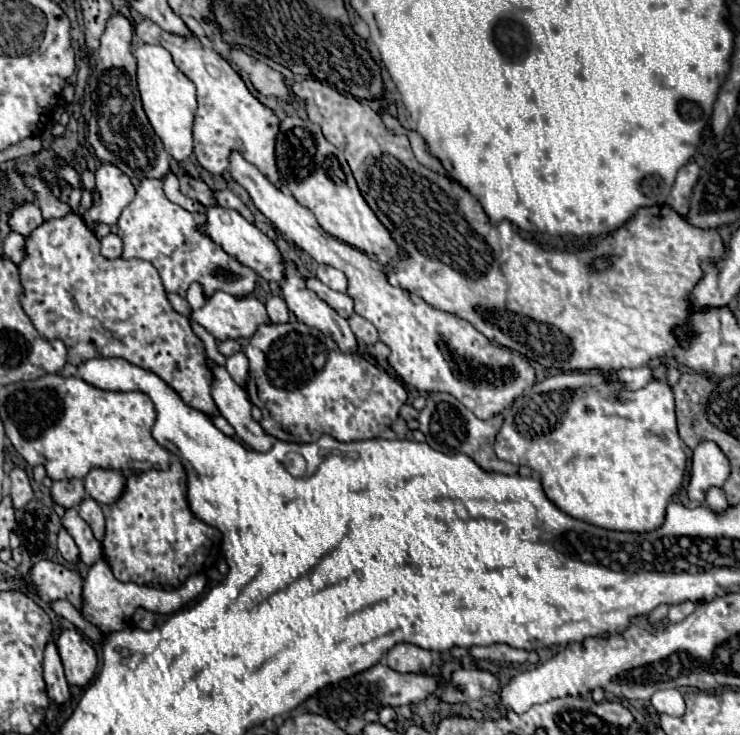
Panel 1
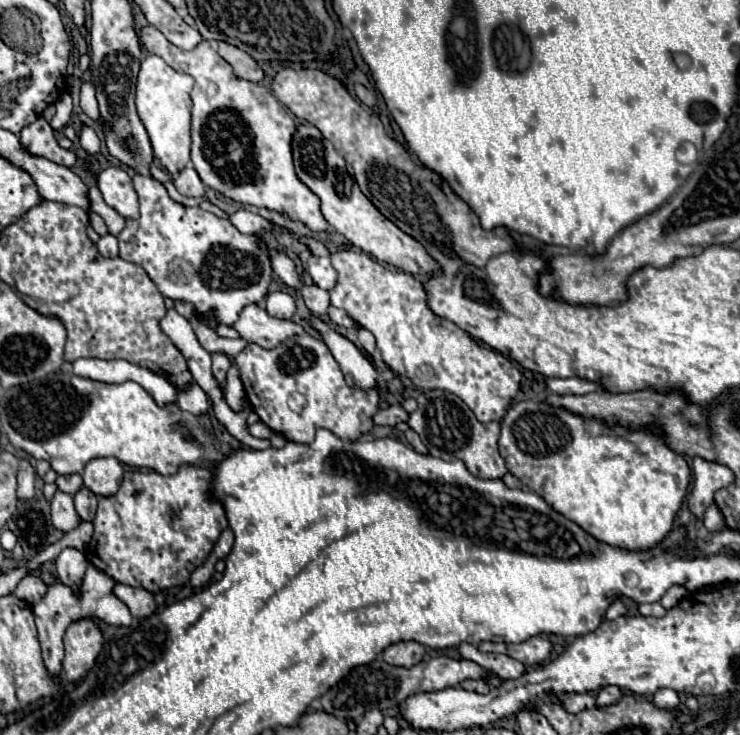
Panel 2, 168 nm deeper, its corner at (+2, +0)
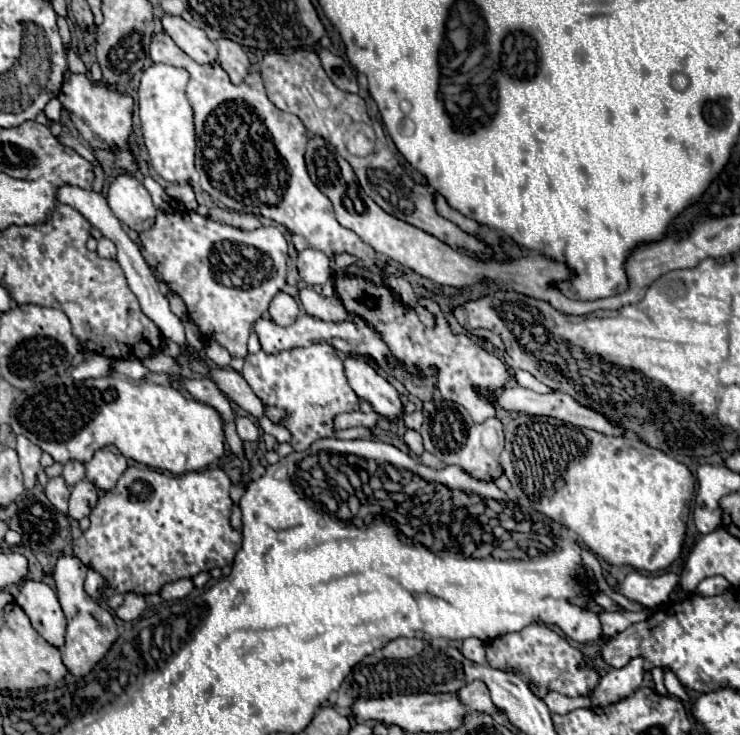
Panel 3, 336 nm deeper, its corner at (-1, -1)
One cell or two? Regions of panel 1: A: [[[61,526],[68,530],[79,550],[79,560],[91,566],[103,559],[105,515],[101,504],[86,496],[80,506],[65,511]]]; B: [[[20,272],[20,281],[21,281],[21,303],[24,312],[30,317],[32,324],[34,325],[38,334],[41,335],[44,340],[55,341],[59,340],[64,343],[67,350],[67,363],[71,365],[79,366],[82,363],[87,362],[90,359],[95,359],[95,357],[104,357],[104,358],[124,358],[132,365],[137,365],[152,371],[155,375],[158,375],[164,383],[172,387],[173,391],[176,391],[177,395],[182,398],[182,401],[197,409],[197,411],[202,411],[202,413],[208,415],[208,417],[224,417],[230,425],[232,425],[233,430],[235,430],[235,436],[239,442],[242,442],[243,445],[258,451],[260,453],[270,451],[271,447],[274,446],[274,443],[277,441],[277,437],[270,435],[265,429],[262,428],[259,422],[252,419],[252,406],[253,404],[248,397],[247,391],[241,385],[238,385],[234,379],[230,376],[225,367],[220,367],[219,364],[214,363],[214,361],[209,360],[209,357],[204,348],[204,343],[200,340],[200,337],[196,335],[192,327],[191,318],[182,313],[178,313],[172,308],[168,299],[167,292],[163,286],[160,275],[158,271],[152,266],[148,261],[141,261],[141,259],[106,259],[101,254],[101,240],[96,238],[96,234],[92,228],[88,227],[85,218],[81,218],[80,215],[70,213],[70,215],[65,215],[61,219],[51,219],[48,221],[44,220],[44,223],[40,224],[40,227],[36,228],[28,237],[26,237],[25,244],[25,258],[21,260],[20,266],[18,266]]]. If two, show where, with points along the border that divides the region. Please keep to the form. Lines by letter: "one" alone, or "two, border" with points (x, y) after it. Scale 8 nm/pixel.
A: two, border (77, 508), (77, 514), (87, 524), (93, 536), (101, 544)
B: two, border (209, 360), (208, 365), (211, 368), (212, 374), (211, 397), (221, 416)

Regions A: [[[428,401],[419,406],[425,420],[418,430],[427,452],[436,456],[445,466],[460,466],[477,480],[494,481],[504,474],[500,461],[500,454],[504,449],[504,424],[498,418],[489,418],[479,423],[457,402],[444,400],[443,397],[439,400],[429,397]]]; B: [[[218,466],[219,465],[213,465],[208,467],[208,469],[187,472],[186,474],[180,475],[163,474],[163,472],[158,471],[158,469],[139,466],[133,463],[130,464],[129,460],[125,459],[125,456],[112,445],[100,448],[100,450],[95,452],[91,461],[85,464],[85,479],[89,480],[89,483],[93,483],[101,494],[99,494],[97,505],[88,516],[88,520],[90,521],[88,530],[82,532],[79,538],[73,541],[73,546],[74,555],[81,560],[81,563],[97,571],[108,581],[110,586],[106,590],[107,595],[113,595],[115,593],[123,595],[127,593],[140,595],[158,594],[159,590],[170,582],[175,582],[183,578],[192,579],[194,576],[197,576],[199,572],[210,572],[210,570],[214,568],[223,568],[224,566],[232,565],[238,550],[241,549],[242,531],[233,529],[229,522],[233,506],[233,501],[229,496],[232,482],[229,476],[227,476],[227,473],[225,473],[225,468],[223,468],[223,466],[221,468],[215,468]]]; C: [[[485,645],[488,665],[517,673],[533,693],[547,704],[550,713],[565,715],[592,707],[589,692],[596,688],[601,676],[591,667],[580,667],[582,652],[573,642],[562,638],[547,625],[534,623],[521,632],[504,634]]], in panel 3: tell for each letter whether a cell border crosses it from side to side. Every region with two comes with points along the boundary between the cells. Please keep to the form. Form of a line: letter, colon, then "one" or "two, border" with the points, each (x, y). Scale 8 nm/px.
A: one
B: two, border (129, 463), (117, 480), (116, 485), (107, 491), (101, 492)
C: two, border (588, 694), (571, 696), (559, 691), (549, 690), (542, 698)

